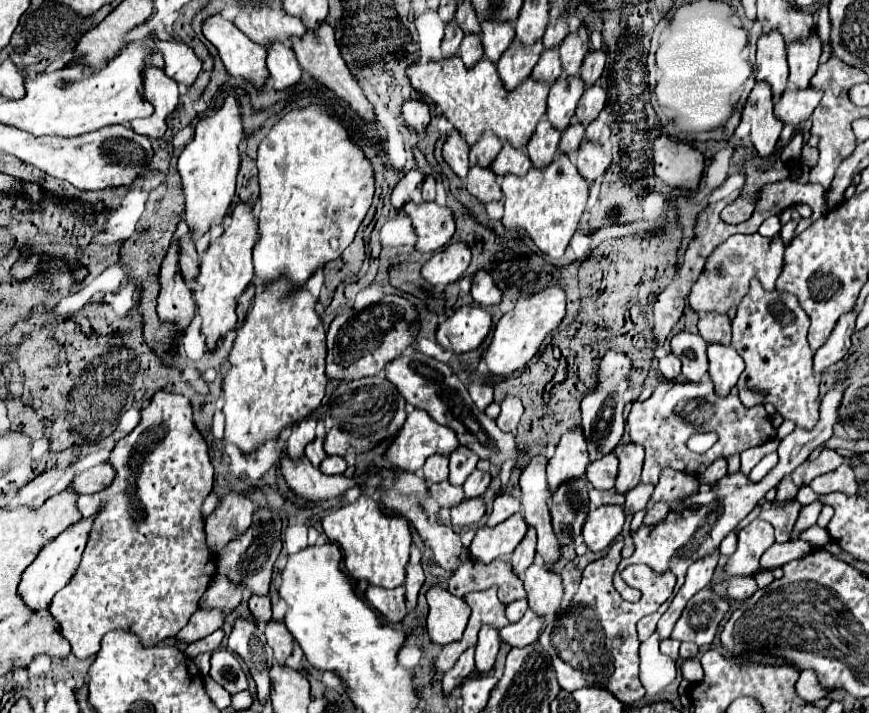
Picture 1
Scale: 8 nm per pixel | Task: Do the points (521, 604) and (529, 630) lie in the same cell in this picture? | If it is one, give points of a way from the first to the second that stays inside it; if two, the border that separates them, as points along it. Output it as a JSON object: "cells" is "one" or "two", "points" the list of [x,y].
{"cells":"two","points":[[509,624],[517,623],[518,621],[520,621],[520,619],[522,619],[522,617],[526,614],[526,611],[529,608]]}

